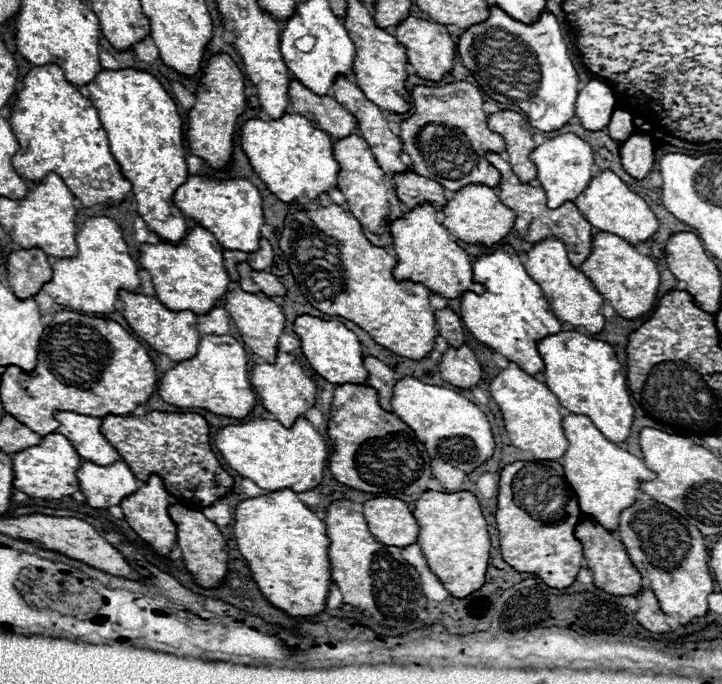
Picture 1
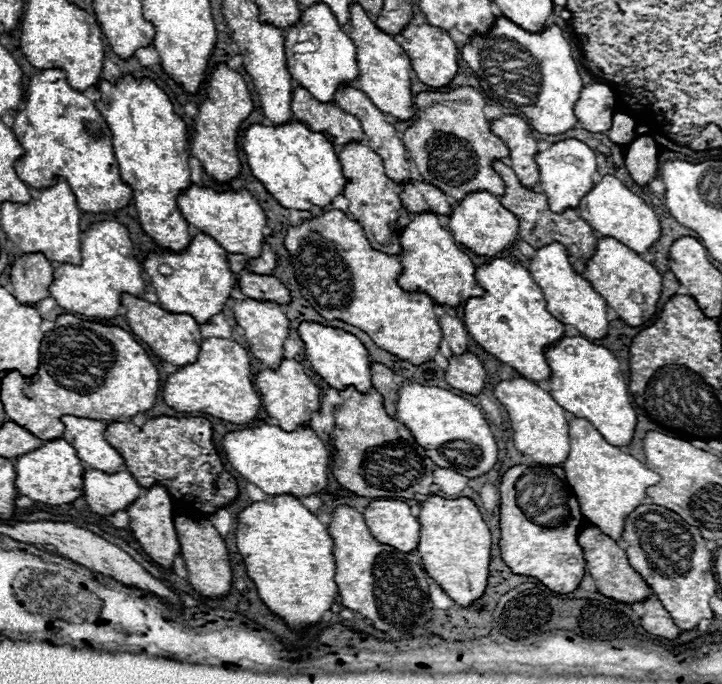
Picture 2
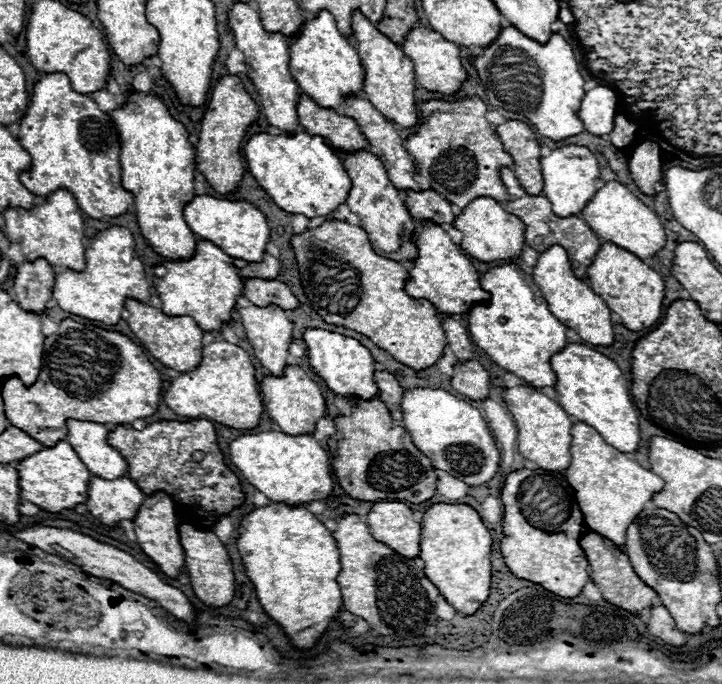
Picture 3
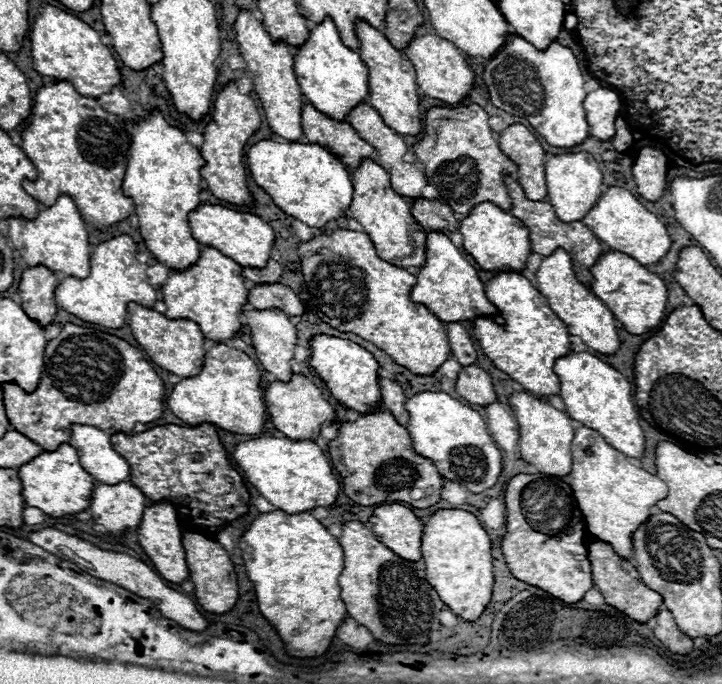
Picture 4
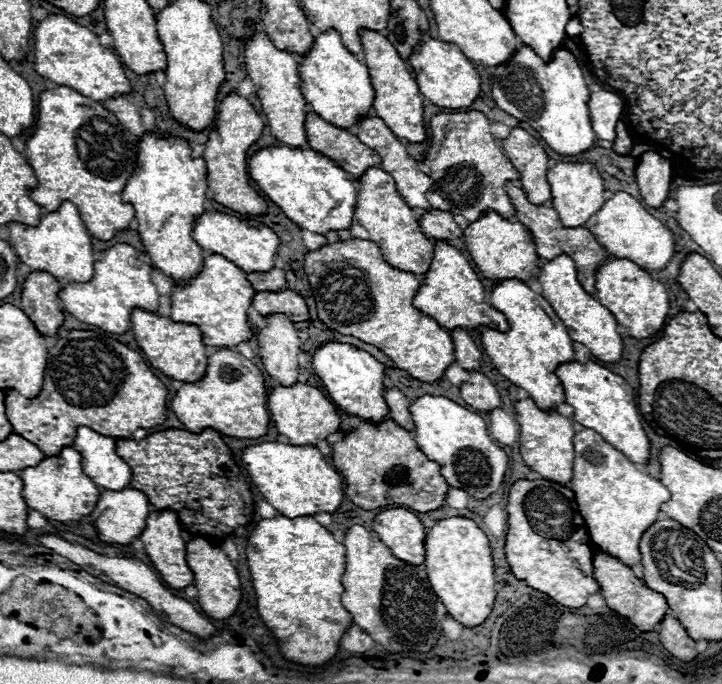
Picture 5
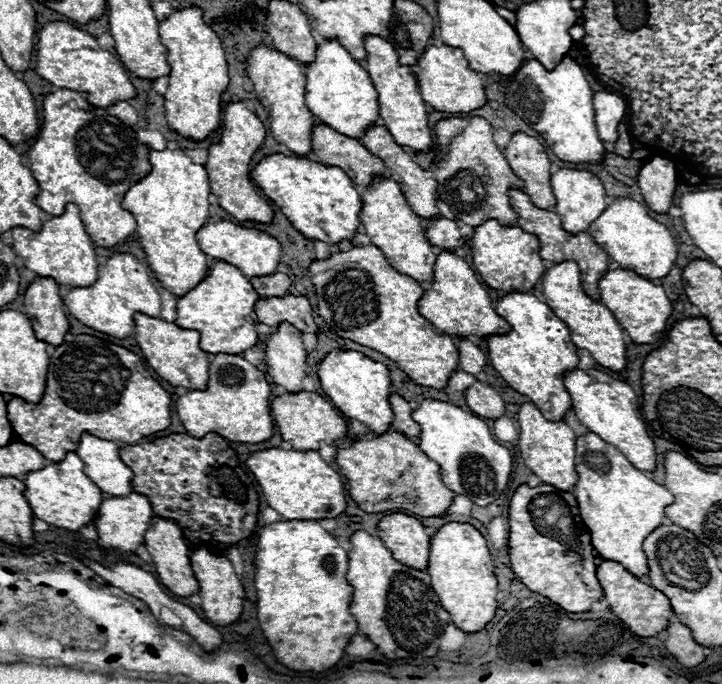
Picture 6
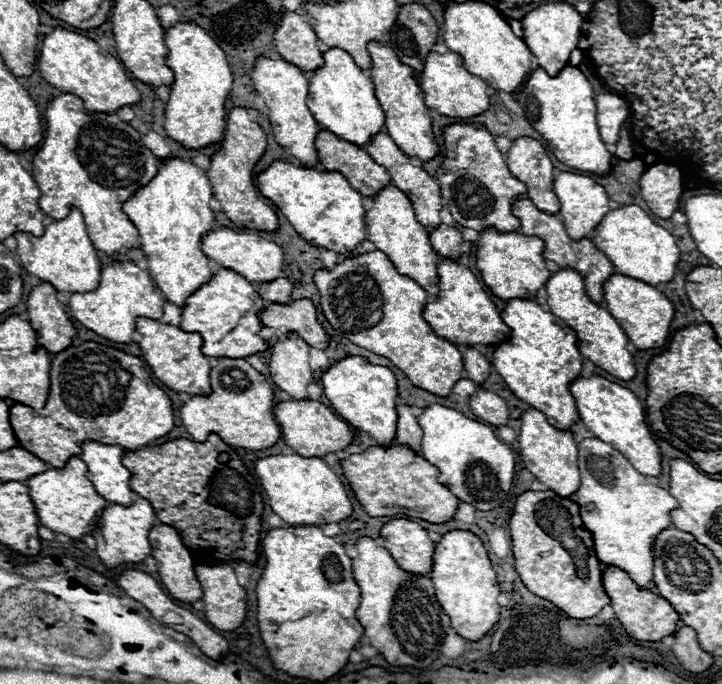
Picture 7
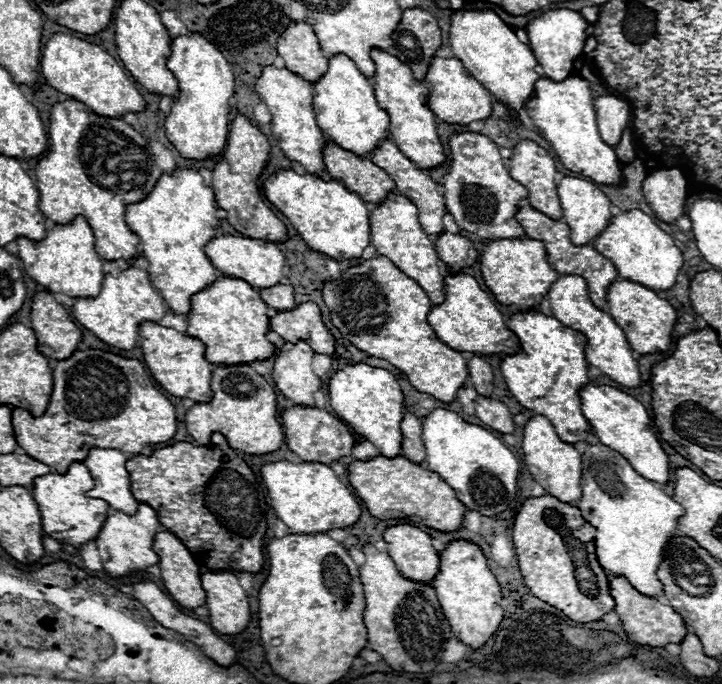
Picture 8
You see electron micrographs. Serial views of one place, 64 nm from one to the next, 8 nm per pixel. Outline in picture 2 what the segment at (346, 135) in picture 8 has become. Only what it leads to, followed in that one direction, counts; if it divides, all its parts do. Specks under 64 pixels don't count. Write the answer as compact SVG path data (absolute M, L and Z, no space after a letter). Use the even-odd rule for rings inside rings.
M316 2L312 6L304 8L300 14L300 20L294 26L286 28L284 38L286 38L284 52L286 52L288 72L302 88L308 88L308 92L312 92L312 96L316 96L316 100L332 100L334 102L336 88L340 84L348 84L354 78L358 78L356 46L350 40L350 36L340 28L332 10L324 2ZM308 38L313 39L308 40ZM298 42L304 43L298 44ZM294 44L297 45L294 46ZM306 52L310 52L310 54L296 54Z

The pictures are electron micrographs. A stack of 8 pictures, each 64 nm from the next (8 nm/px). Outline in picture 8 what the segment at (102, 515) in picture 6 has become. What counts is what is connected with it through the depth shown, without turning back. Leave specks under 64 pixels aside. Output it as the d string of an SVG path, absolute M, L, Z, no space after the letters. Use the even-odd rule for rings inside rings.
M144 502L138 504L136 514L132 514L132 516L120 512L120 510L112 510L106 516L106 520L98 532L98 538L96 538L96 546L98 546L100 558L102 558L104 570L110 576L130 576L134 572L146 570L152 564L158 564L158 556L152 548L154 534L158 530L160 530L160 522L158 522L156 512L154 512L154 508L150 508Z

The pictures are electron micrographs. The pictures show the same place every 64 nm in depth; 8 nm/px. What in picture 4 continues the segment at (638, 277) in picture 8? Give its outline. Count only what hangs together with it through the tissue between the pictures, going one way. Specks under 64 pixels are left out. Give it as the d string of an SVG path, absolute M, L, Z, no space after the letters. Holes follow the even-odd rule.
M610 186L582 220L588 224L588 228L592 228L592 232L596 232L596 236L600 236L602 244L632 256L644 266L658 262L670 248L670 236L658 216L648 212L638 198L620 186Z

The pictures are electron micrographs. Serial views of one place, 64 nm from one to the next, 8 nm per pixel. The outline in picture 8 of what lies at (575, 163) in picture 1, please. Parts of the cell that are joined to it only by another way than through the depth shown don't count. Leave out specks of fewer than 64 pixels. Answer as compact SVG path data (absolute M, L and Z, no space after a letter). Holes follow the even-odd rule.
M564 176L558 184L562 218L570 228L574 244L590 244L592 236L608 224L610 200L590 180Z

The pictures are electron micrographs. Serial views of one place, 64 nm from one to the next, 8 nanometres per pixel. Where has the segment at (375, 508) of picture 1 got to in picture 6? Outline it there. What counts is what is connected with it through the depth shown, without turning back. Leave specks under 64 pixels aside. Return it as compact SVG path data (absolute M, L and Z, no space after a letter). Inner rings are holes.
M390 512L378 522L378 538L384 540L384 544L390 548L392 556L400 560L402 564L412 564L412 568L428 568L428 550L430 550L430 536L426 534L426 528L420 520L414 516L402 514L402 512Z

